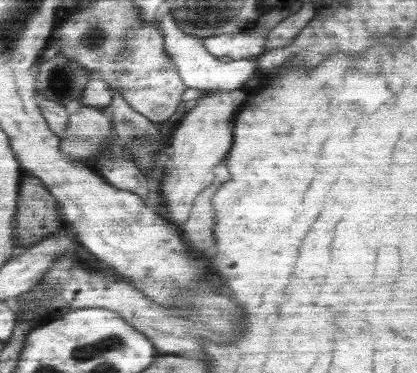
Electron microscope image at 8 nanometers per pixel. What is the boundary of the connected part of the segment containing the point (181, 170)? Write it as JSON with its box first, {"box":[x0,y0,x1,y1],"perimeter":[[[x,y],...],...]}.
{"box":[158,88,250,227],"perimeter":[[[242,88],[207,92],[204,97],[198,98],[198,105],[187,111],[175,124],[168,150],[174,168],[158,191],[162,198],[160,213],[166,221],[180,227],[189,218],[195,200],[212,184],[214,168],[225,159],[233,147],[234,117],[240,112],[238,107],[243,107],[248,97],[250,95]]]}

